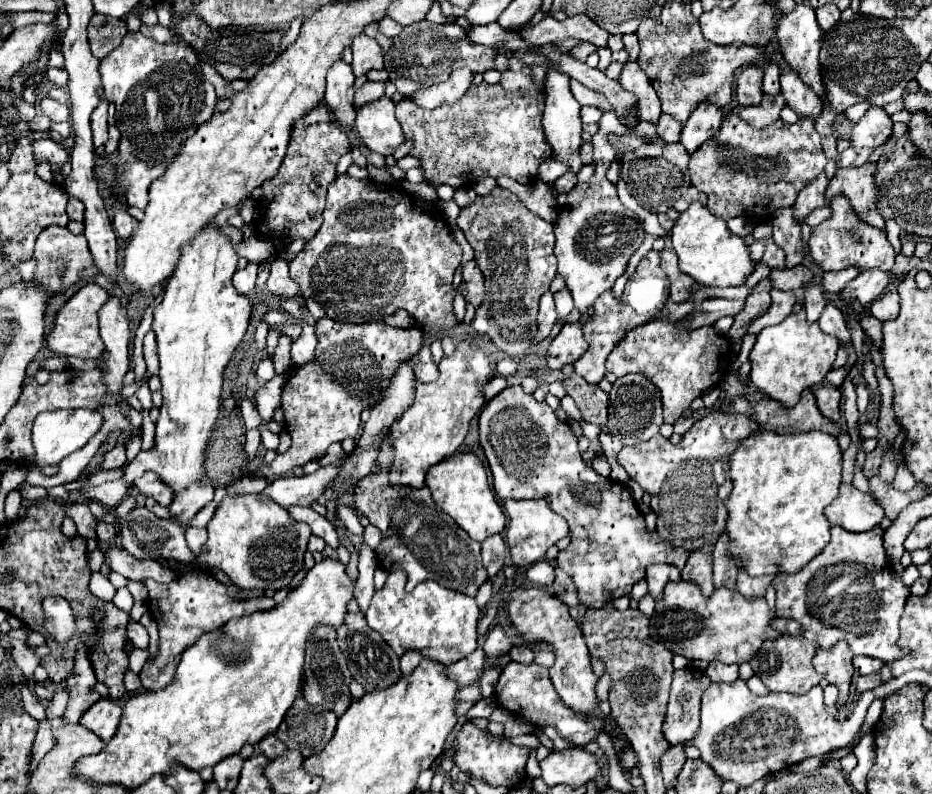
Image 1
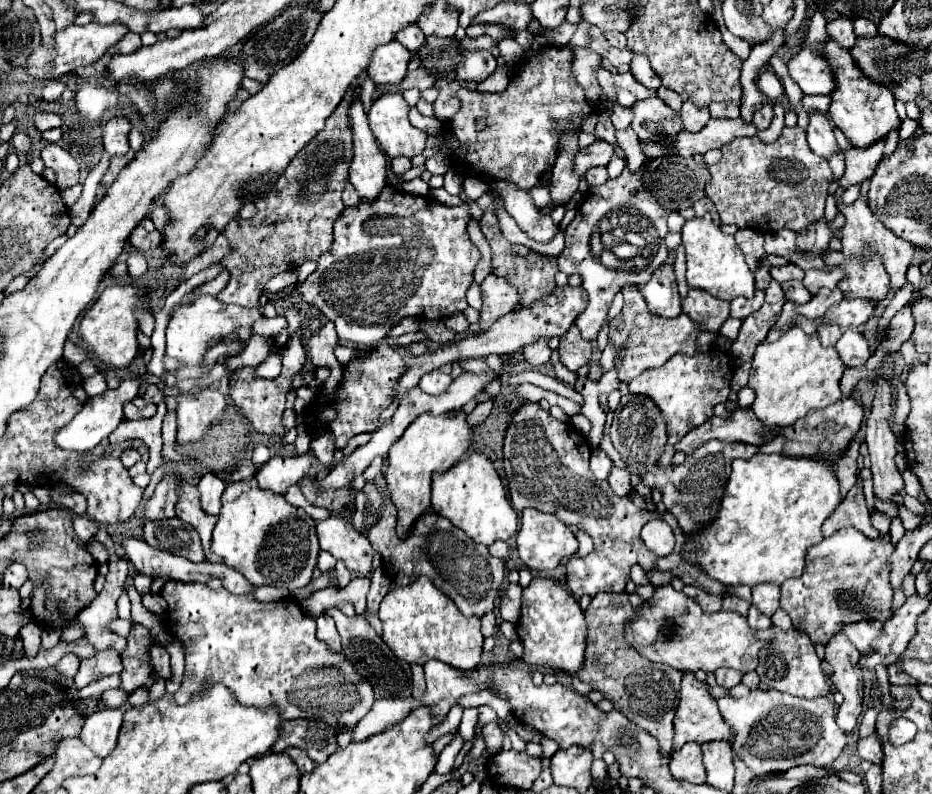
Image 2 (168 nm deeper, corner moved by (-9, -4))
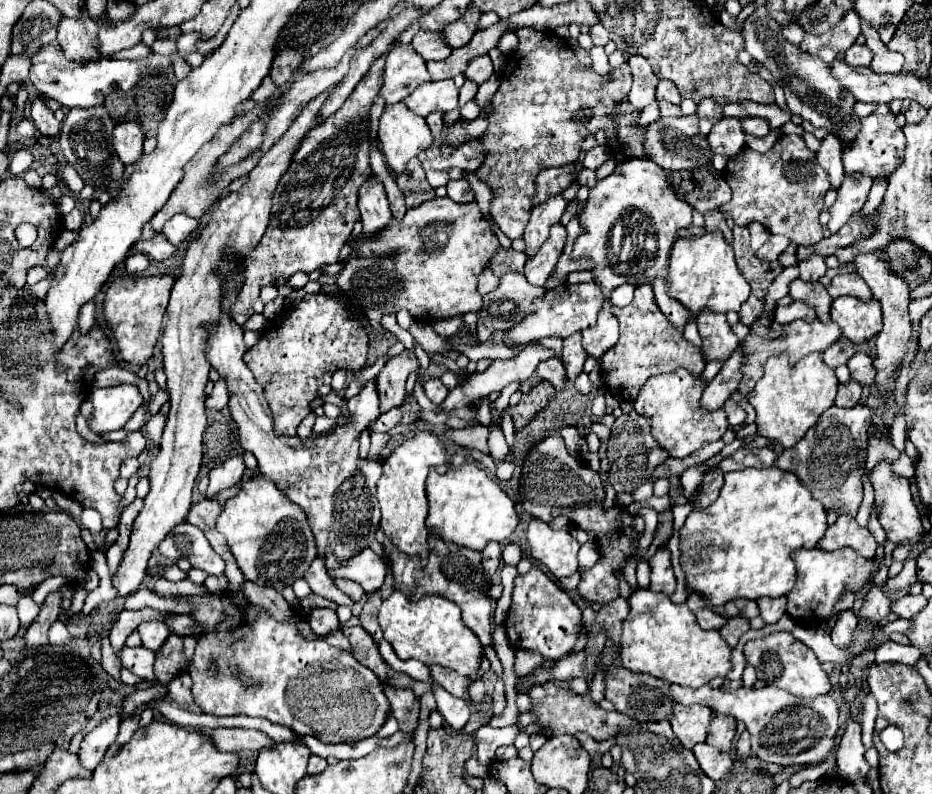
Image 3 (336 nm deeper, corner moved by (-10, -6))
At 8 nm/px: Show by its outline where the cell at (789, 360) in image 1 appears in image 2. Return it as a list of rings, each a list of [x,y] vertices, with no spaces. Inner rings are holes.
[[[798,326],[790,328],[772,344],[760,344],[756,348],[750,388],[756,392],[752,412],[766,426],[792,426],[796,420],[804,418],[808,410],[826,408],[840,400],[840,378],[844,364],[836,348],[824,348],[818,336],[806,336]]]

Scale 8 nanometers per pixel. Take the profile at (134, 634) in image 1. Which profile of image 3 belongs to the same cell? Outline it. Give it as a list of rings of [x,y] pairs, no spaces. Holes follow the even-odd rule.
[[[179,672],[169,684],[169,698],[177,704],[189,704],[191,702],[191,678],[187,672]]]

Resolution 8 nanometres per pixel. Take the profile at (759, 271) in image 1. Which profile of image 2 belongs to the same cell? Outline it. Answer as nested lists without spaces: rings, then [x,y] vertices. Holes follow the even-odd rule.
[[[756,290],[756,294],[754,294],[752,300],[738,300],[738,298],[736,298],[736,300],[732,302],[730,316],[744,320],[746,316],[754,314],[754,310],[758,310],[758,308],[762,306],[762,300],[764,300],[764,292],[760,292],[760,290]]]

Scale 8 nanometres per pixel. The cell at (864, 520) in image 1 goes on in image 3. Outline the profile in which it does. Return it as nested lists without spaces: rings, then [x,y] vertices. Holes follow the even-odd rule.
[[[841,514],[837,522],[827,528],[823,540],[819,540],[819,548],[837,550],[843,546],[851,546],[865,558],[873,558],[877,542],[873,534],[867,528],[861,528],[851,514]]]

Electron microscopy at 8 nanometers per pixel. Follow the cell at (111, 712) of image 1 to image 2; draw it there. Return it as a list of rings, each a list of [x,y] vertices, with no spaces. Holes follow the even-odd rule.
[[[102,708],[86,716],[80,738],[98,758],[106,758],[116,748],[120,726],[122,726],[122,710]]]

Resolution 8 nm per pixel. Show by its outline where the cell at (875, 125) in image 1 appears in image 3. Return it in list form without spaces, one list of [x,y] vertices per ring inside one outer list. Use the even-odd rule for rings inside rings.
[[[845,174],[845,180],[837,192],[835,204],[829,208],[831,220],[827,228],[837,232],[855,212],[859,212],[871,190],[871,178],[859,178],[859,174]]]

